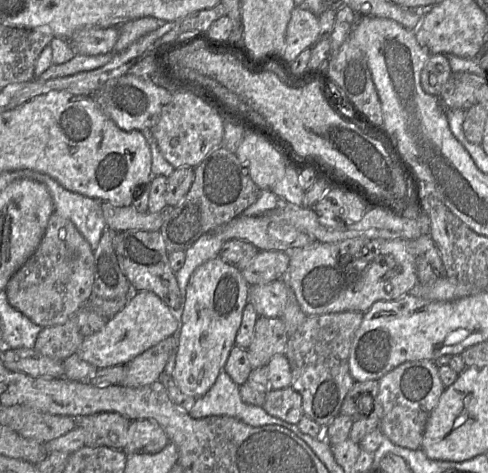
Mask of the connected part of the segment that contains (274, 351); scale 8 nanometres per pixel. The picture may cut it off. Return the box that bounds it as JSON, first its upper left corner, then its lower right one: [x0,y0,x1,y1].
[247,316,288,369]

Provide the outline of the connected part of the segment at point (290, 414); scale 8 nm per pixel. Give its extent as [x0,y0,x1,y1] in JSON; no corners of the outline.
[263,386,303,424]

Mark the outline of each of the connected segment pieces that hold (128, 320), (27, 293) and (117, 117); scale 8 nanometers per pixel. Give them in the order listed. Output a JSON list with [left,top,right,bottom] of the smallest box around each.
[[77,291,178,369],[5,212,94,325],[88,73,172,130]]

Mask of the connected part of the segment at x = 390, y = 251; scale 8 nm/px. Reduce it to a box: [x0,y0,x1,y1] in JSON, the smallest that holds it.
[286,237,419,317]

